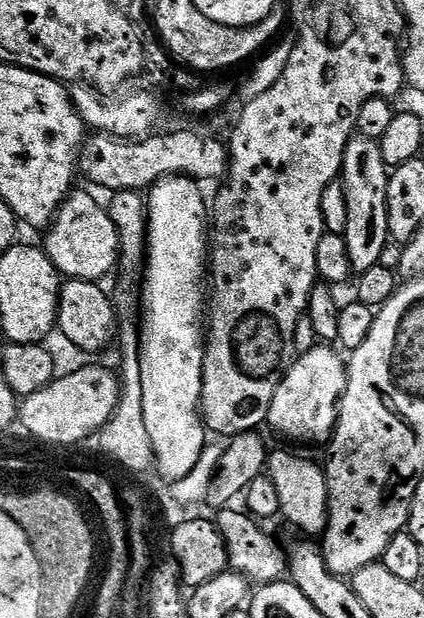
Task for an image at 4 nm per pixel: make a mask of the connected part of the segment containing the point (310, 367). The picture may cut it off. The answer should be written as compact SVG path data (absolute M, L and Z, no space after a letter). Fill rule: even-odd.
M317 344L292 363L277 388L266 423L281 435L299 442L328 443L335 430L339 401L347 387L346 361L327 344Z

